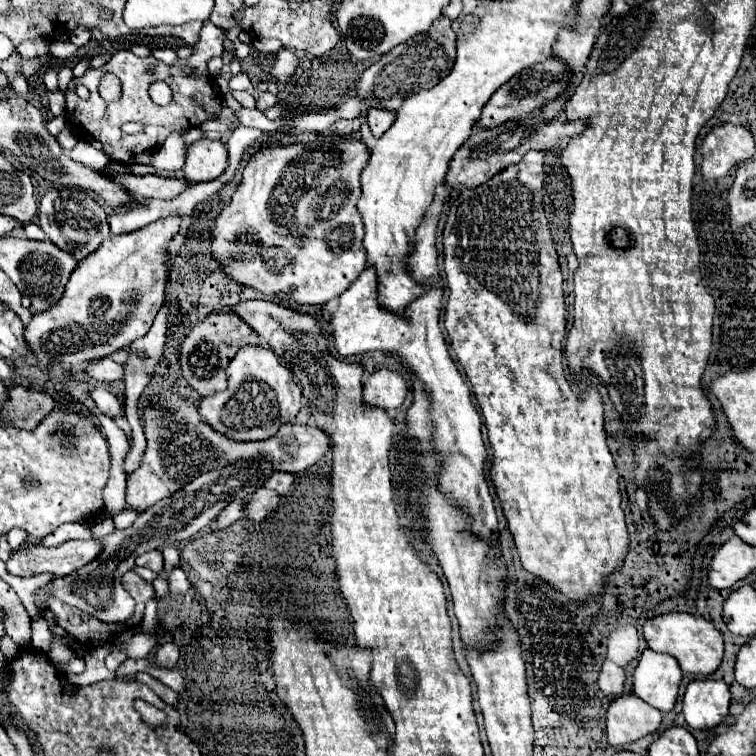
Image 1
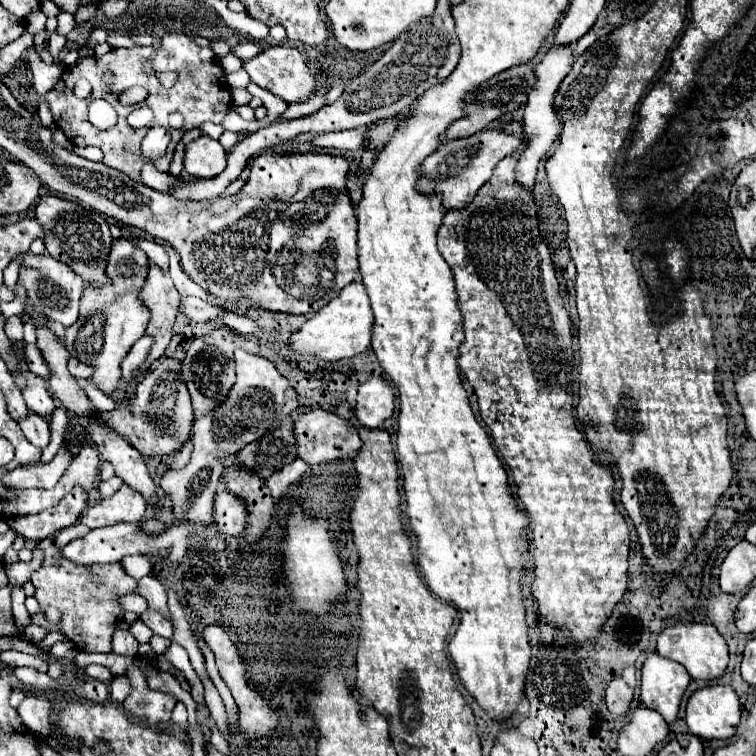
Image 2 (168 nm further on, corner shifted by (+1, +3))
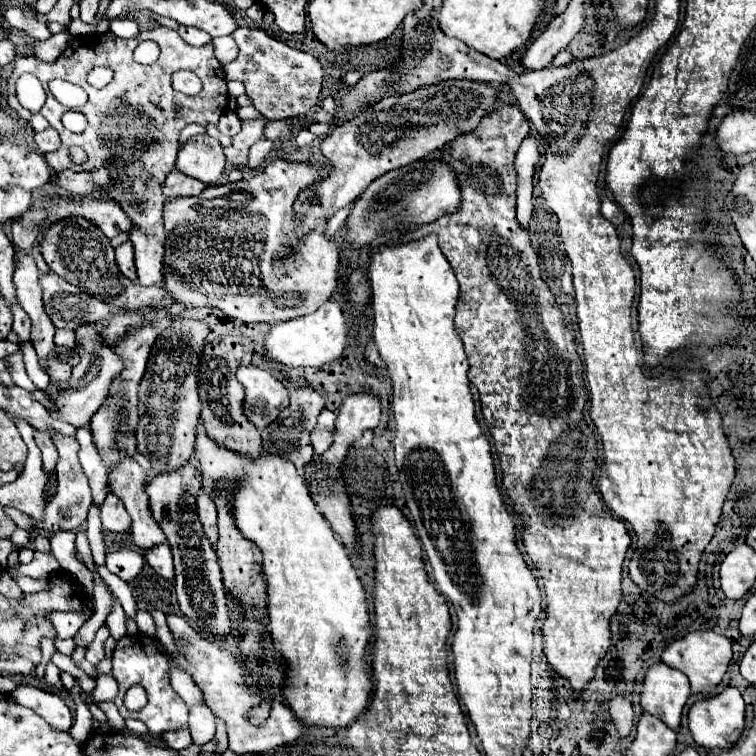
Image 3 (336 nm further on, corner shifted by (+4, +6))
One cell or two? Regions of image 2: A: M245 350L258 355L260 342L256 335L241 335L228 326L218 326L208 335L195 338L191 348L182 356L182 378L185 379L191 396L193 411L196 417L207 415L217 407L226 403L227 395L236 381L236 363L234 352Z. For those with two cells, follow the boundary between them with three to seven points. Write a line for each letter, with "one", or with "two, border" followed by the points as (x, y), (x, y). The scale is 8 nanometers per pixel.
A: one

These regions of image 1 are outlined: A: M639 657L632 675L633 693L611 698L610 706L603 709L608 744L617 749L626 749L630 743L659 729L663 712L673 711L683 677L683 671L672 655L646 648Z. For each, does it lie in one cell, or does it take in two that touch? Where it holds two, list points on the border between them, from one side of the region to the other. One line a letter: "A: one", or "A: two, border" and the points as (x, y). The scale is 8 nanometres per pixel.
A: two, border (633, 693), (648, 703), (662, 712)

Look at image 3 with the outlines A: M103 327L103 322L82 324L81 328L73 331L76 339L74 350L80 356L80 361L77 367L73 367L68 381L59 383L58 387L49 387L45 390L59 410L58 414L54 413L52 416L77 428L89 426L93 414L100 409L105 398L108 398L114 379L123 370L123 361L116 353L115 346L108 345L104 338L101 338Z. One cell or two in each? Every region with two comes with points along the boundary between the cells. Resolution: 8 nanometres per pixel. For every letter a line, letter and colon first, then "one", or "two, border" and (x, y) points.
A: one

